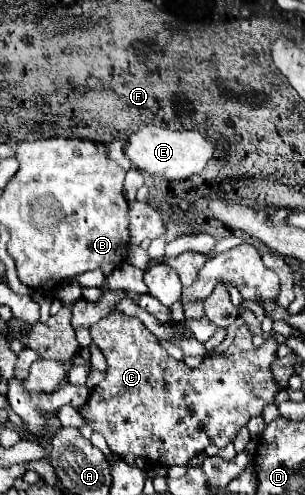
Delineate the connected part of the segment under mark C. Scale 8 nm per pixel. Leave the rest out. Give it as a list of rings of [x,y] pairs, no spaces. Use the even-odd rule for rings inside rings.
[[[112,311],[100,321],[100,325],[92,325],[90,337],[92,343],[104,353],[108,371],[104,381],[92,389],[90,399],[78,407],[78,411],[92,431],[102,433],[108,447],[114,453],[124,455],[126,461],[140,455],[160,465],[186,465],[192,455],[202,453],[210,443],[216,443],[216,447],[232,443],[234,435],[252,417],[262,415],[262,409],[272,403],[278,393],[278,385],[270,373],[270,363],[276,359],[278,343],[268,337],[262,347],[254,347],[252,333],[246,323],[238,327],[232,345],[224,353],[204,357],[198,369],[190,369],[182,361],[172,359],[140,319],[128,317],[120,311]]]

